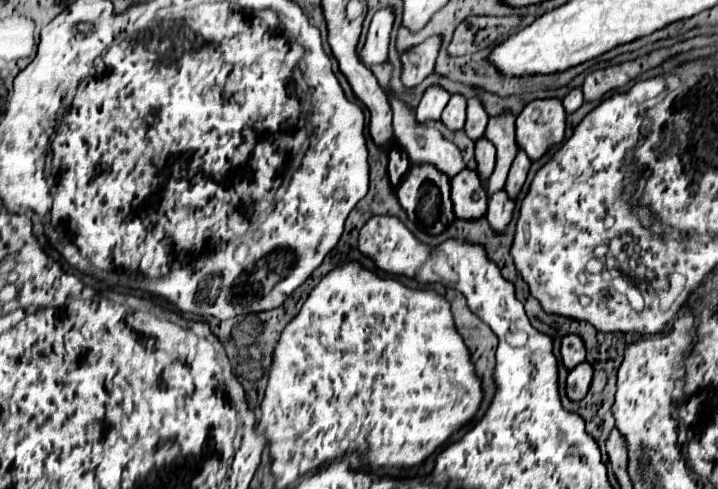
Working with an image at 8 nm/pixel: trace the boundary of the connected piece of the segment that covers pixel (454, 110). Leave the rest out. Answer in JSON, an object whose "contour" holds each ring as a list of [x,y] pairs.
{"contour":[[[454,94],[442,112],[442,124],[450,130],[462,130],[466,122],[466,98]]]}

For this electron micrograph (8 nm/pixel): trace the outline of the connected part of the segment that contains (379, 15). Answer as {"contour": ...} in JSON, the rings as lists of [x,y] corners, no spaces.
{"contour":[[[382,8],[374,14],[364,48],[360,50],[364,66],[370,68],[374,64],[384,64],[384,60],[388,58],[388,40],[390,40],[392,22],[394,22],[394,12],[390,8]]]}

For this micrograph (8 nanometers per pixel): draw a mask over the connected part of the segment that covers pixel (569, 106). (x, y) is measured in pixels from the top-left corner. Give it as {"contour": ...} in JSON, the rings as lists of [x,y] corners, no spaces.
{"contour":[[[576,88],[576,90],[572,90],[564,100],[562,100],[562,104],[564,104],[564,110],[566,110],[566,114],[572,114],[572,112],[576,112],[580,106],[582,106],[582,90],[580,88]]]}

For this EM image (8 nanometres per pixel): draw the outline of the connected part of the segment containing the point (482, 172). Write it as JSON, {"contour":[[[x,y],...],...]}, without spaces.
{"contour":[[[486,138],[482,142],[476,144],[476,162],[478,162],[478,176],[480,176],[480,182],[486,184],[492,170],[494,170],[494,164],[496,164],[496,150],[494,150],[494,144],[488,142]]]}

